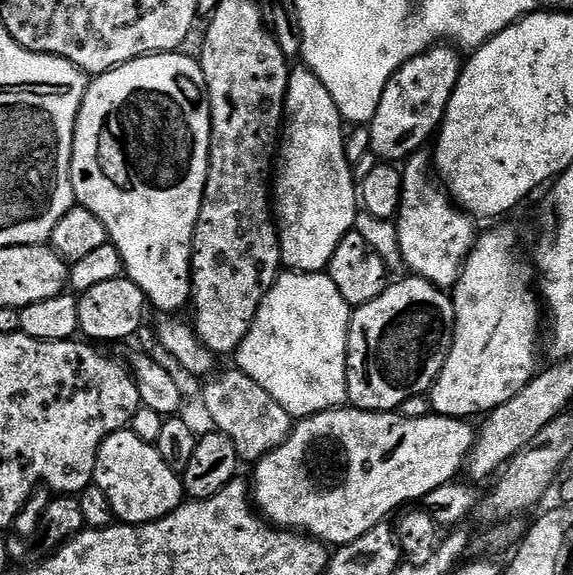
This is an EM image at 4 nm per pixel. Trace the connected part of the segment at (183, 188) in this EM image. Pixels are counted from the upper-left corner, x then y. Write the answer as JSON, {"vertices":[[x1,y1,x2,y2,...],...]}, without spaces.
{"vertices":[[175,51,172,53,152,53,148,57,137,57,135,61,129,61,123,65,117,65,114,69,109,69,107,73,97,74,87,84,86,94,80,103,80,111,76,119,76,131,74,132,74,150,72,151,72,191,74,192,74,200,79,205,83,205,88,211,92,211,92,215,96,215,96,219,100,219,100,223,104,223,106,228,106,236,109,244,115,245,122,256,125,276,134,281,138,277,178,277,176,281,180,281,180,291,178,297,182,299,184,295,192,295,192,250,194,248,194,228,198,222,198,216,202,210,202,200,204,199,204,191,206,190,206,180,208,179,208,171,210,170,210,98,206,95,206,80,204,79,204,71,201,64,197,60,194,61,190,57,185,57,185,52]]}

